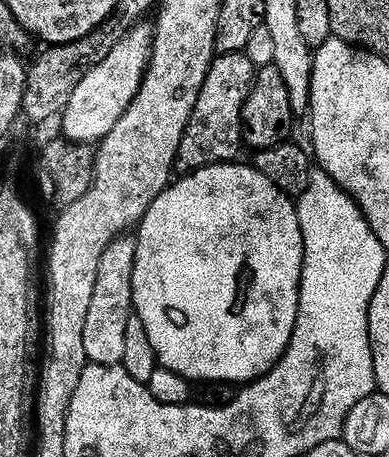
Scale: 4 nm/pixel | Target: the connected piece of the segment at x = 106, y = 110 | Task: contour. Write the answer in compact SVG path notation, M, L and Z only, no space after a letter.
M141 22L82 82L78 82L78 90L70 98L70 102L64 107L62 121L64 120L63 139L72 141L73 144L95 145L105 140L118 126L118 118L126 114L130 102L138 94L138 90L144 81L144 75L148 69L148 63L152 57L152 34L154 28L151 23Z

